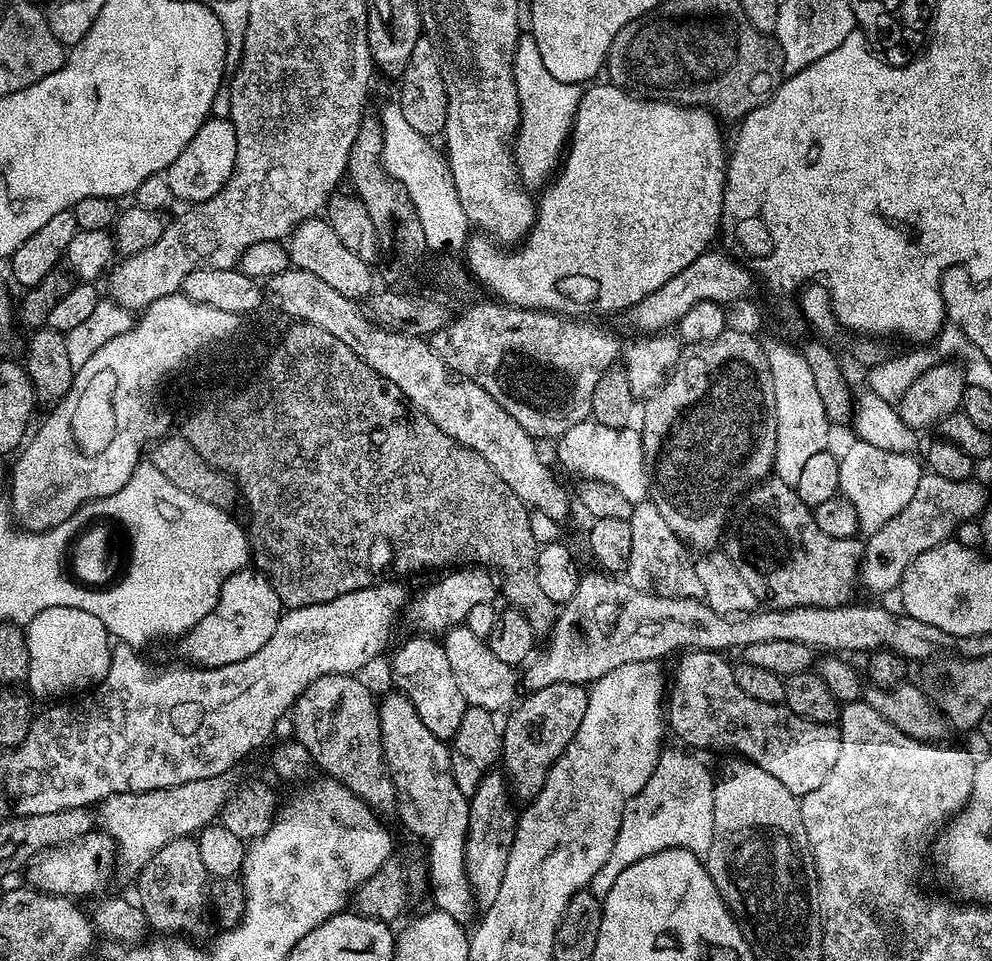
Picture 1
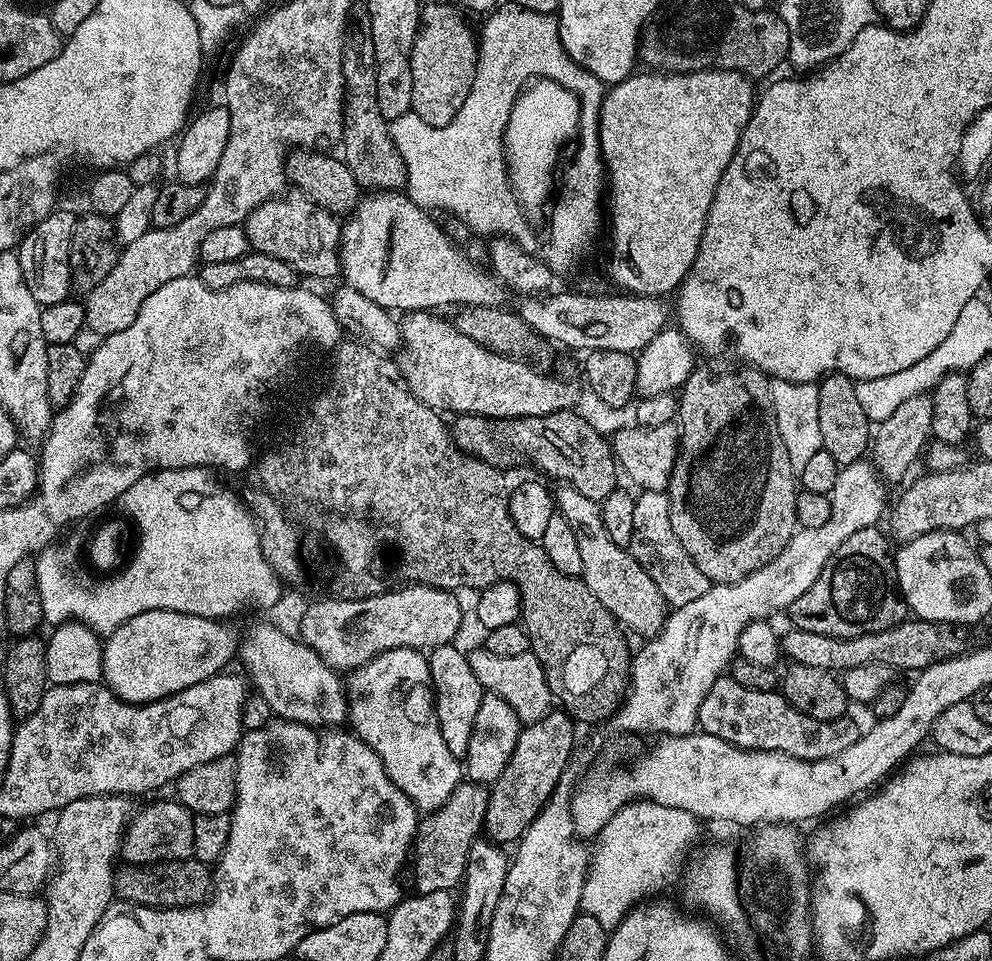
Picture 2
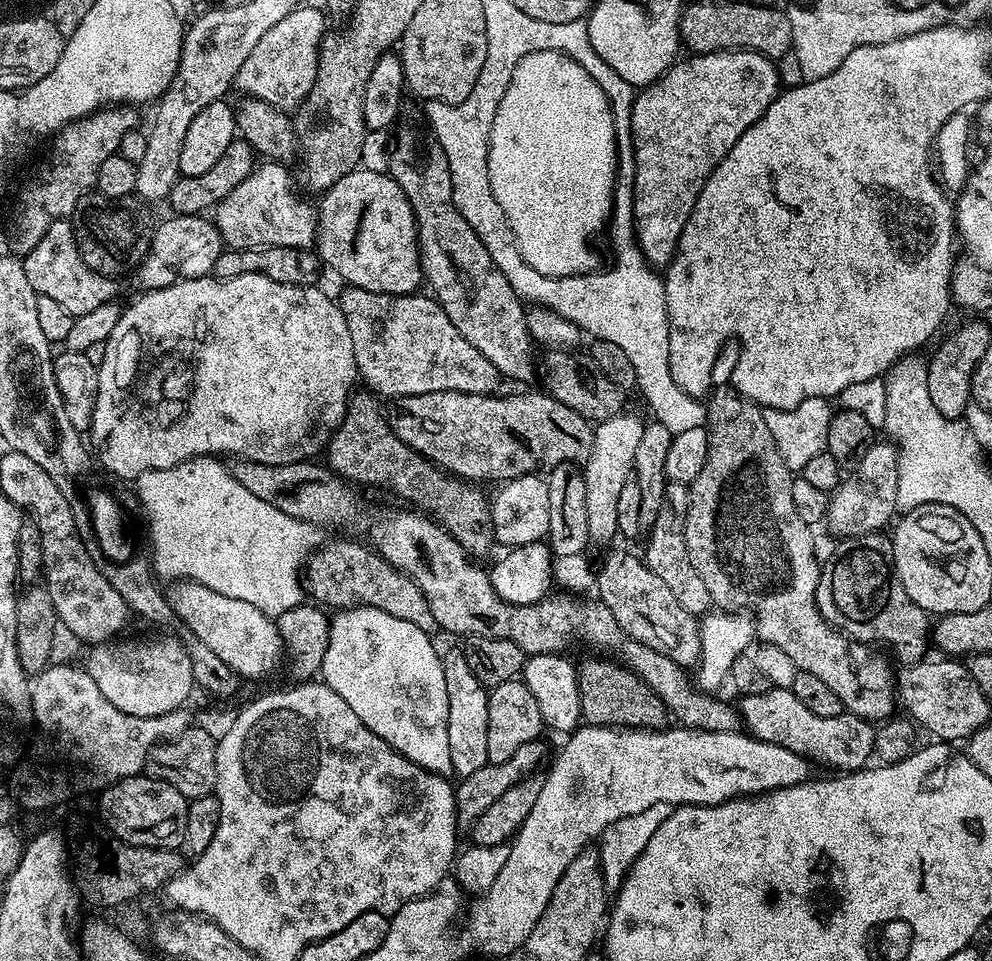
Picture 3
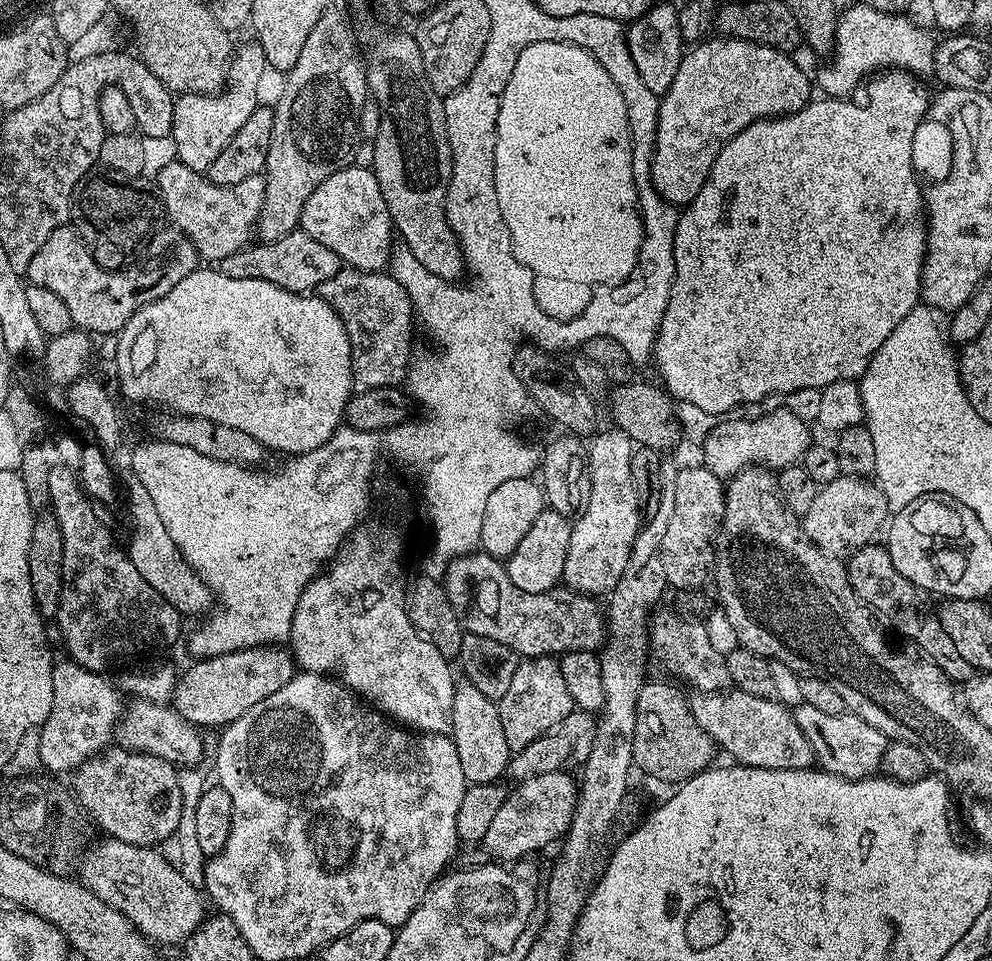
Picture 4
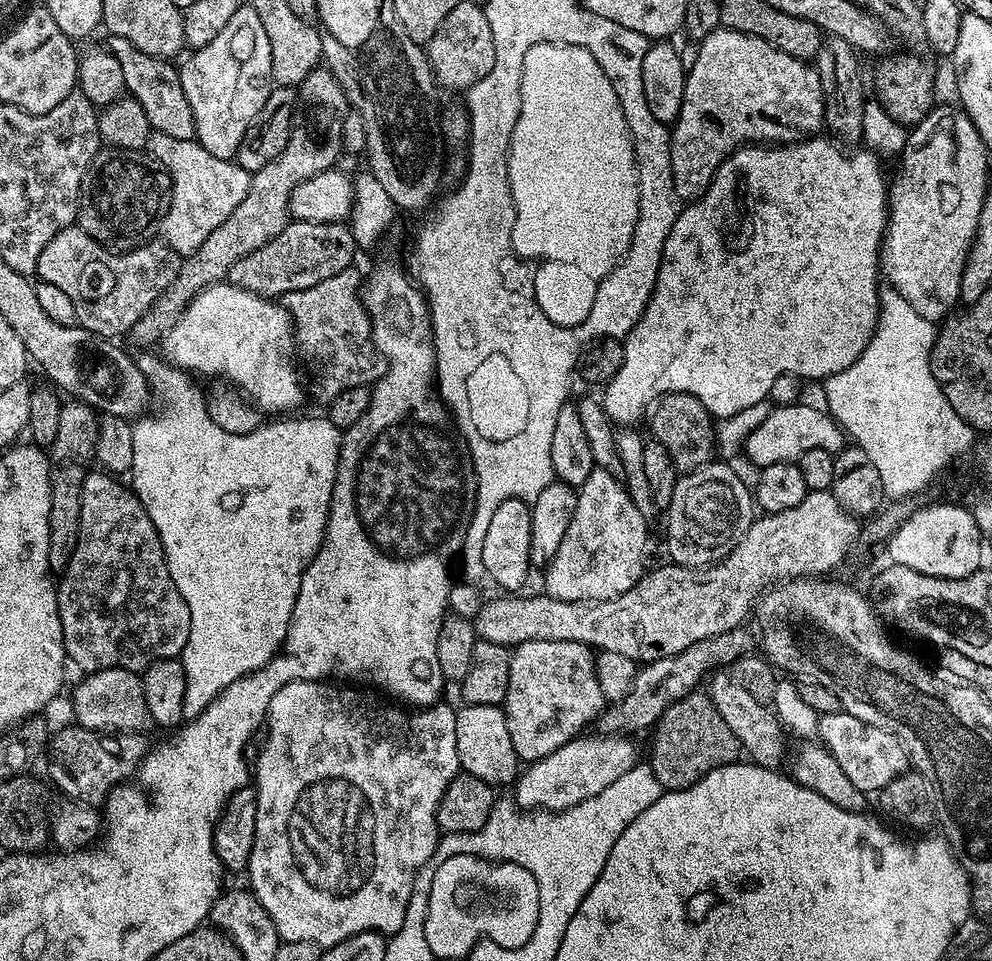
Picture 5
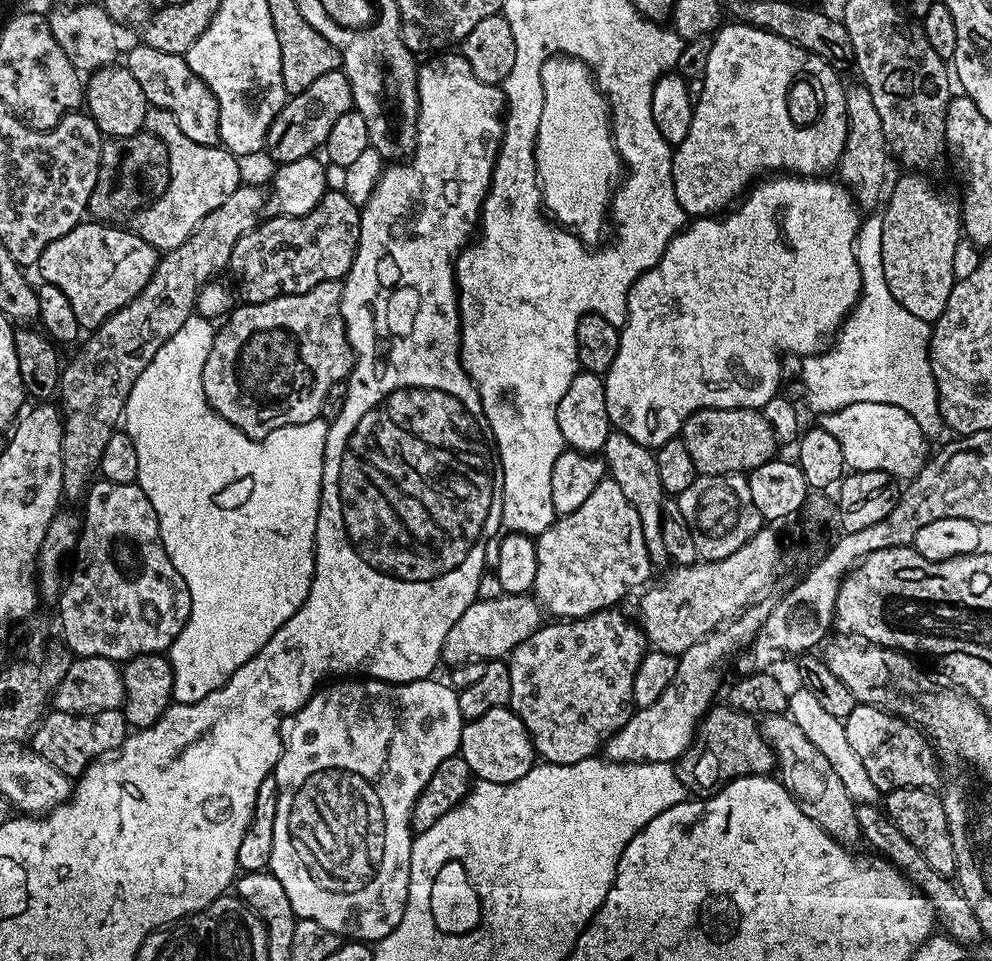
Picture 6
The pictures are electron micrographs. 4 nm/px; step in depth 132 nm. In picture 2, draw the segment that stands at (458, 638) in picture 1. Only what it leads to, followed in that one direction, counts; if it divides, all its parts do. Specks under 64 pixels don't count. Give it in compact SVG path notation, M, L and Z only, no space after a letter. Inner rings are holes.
M477 646L473 652L467 653L467 658L470 670L474 672L474 678L484 687L485 693L506 701L510 710L514 710L521 725L533 724L553 707L554 697L552 691L548 689L546 674L532 651L513 654L510 658L502 658L502 654L490 654L488 648Z

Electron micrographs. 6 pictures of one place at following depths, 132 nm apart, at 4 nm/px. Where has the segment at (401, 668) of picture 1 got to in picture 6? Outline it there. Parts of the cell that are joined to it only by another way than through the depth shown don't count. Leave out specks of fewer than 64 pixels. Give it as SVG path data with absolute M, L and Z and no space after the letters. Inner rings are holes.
M511 707L495 708L482 714L482 718L467 721L462 730L458 755L464 759L466 766L470 766L476 780L503 784L522 778L522 774L531 770L538 760L536 748L522 718L518 718Z

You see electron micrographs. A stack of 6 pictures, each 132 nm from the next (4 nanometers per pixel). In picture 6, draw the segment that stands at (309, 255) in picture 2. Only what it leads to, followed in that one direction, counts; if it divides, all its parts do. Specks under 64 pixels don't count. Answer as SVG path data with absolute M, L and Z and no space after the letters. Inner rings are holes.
M149 107L144 119L144 128L152 132L166 146L170 162L170 182L159 198L144 208L139 208L137 212L131 213L130 228L143 240L150 242L150 246L154 246L157 253L163 254L182 246L182 242L186 242L186 238L195 234L202 218L206 218L206 214L210 214L210 210L218 210L218 206L222 206L222 202L226 202L226 198L230 198L234 194L234 190L240 188L242 183L241 161L223 146L202 146L198 142L186 138L186 134L182 134L178 122L174 122L174 114L170 114L165 108Z

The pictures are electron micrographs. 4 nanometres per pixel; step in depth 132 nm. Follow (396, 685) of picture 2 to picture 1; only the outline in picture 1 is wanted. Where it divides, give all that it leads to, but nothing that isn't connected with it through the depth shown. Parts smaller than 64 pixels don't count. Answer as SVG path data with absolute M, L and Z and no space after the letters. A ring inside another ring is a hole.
M388 696L379 701L378 707L384 764L392 776L392 785L396 787L398 817L428 847L426 863L430 893L436 899L435 907L456 920L468 922L474 913L472 891L464 865L469 797L454 786L449 745L426 730L422 718L418 718L418 712L404 696Z

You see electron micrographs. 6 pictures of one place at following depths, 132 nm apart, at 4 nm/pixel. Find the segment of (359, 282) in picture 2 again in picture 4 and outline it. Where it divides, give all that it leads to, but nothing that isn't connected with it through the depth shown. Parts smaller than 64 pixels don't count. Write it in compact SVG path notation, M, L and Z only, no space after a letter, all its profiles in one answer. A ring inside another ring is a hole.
M349 166L338 170L338 174L330 174L330 178L326 178L326 182L322 182L322 186L318 186L306 201L300 228L310 234L314 242L322 242L322 246L334 250L334 254L338 254L341 262L349 268L382 272L392 259L394 229L390 210L371 168Z

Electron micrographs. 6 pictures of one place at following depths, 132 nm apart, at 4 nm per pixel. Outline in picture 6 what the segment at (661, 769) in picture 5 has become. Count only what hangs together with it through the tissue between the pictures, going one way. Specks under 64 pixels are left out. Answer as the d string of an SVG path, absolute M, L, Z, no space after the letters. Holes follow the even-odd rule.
M713 706L696 727L696 736L674 767L682 786L689 793L711 794L743 776L767 776L776 767L776 755L760 733L755 715L731 706Z

